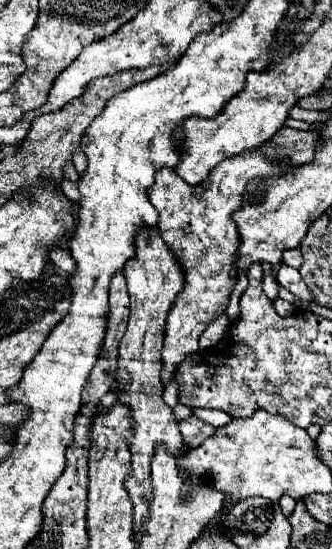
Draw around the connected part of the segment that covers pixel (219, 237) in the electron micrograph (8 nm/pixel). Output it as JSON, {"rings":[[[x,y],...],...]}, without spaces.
{"rings":[[[254,149],[246,155],[222,161],[218,167],[214,167],[206,183],[200,183],[198,187],[182,183],[182,179],[174,175],[174,169],[158,171],[156,183],[148,189],[148,199],[160,213],[158,231],[164,243],[172,249],[174,259],[184,273],[184,289],[178,293],[166,317],[162,349],[164,387],[174,379],[176,365],[182,363],[190,353],[198,351],[198,339],[206,325],[220,317],[228,307],[230,293],[236,285],[234,257],[240,243],[232,213],[240,209],[246,183],[258,175],[282,175],[290,169],[290,165],[270,163],[258,149]]]}

